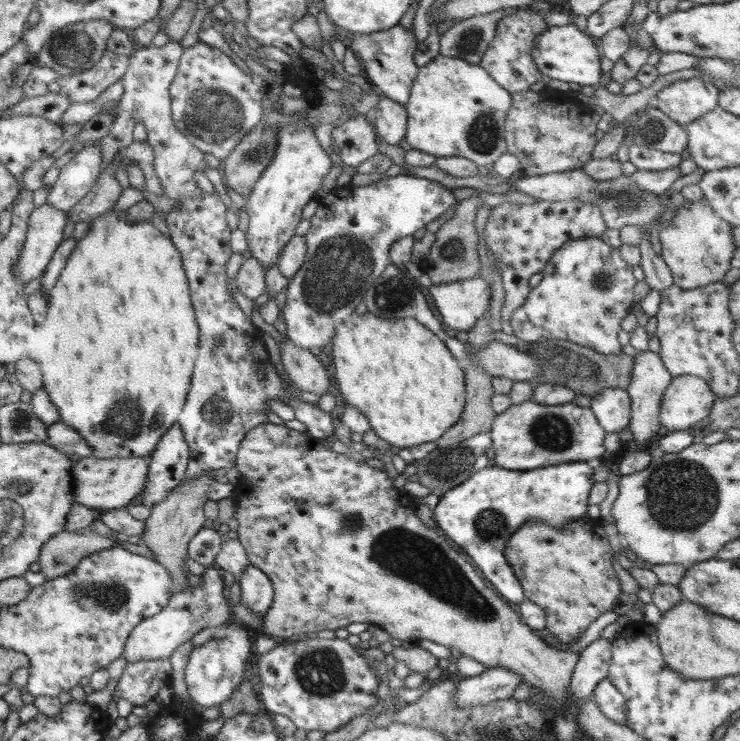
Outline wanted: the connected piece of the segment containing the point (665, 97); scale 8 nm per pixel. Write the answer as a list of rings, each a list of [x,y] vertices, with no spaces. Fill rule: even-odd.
[[[701,77],[677,80],[657,91],[655,105],[685,127],[719,105],[720,91]]]

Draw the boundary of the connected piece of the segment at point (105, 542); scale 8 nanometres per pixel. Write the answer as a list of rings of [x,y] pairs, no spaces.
[[[67,531],[54,534],[40,549],[39,563],[46,579],[64,576],[78,566],[80,559],[102,549],[111,549],[124,537],[100,536],[93,531],[82,535]]]

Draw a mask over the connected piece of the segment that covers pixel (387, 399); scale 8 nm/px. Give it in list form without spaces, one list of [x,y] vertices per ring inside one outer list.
[[[352,314],[342,321],[332,336],[335,376],[346,403],[366,416],[372,430],[390,446],[410,448],[440,440],[448,427],[454,426],[466,404],[466,386],[463,367],[452,356],[443,340],[412,318],[396,321],[383,320],[374,314]]]

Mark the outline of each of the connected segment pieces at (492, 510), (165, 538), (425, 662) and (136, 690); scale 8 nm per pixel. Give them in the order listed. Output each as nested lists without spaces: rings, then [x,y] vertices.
[[[605,459],[540,466],[524,472],[488,466],[442,494],[432,511],[433,520],[449,542],[466,552],[495,592],[515,607],[526,601],[526,597],[504,555],[508,538],[528,522],[561,528],[580,521],[587,514],[593,483],[606,483],[610,476],[614,475],[608,471]]]
[[[208,472],[208,474],[202,474],[202,476],[192,478],[192,480],[188,480],[188,482],[182,480],[180,485],[170,490],[170,494],[168,494],[162,502],[159,502],[151,508],[150,516],[144,521],[145,530],[143,530],[143,534],[140,537],[141,544],[148,546],[148,550],[154,554],[156,561],[168,570],[168,574],[170,574],[170,578],[172,578],[172,595],[189,588],[188,578],[186,578],[186,563],[184,563],[184,560],[189,557],[188,544],[190,540],[192,540],[192,537],[194,537],[200,529],[208,526],[208,521],[206,517],[204,517],[204,504],[209,499],[208,488],[213,479],[213,472]]]
[[[414,644],[410,648],[394,647],[391,651],[397,661],[406,662],[409,674],[404,678],[404,685],[408,688],[419,688],[427,679],[428,672],[436,668],[438,659],[428,650]]]
[[[170,659],[130,662],[117,680],[114,696],[139,708],[156,698],[158,690],[171,682],[171,674]]]

